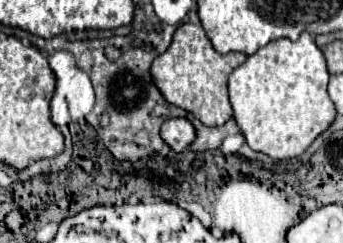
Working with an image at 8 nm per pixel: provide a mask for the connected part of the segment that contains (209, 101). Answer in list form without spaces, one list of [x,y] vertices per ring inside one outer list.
[[[183,23],[177,27],[169,49],[153,61],[151,75],[171,105],[193,113],[203,125],[215,127],[223,125],[233,115],[233,107],[227,97],[227,77],[245,59],[245,53],[217,53],[201,23]]]

